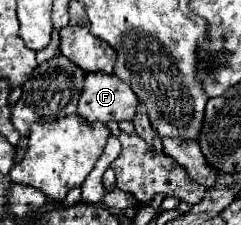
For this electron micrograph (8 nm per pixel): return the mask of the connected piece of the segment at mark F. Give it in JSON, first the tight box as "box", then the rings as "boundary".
{"box":[77,73,139,121],"boundary":[[[89,73],[85,91],[81,93],[77,113],[87,121],[133,121],[139,99],[129,83],[119,81],[113,74]]]}

